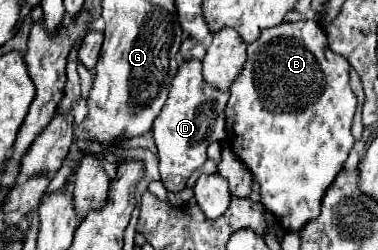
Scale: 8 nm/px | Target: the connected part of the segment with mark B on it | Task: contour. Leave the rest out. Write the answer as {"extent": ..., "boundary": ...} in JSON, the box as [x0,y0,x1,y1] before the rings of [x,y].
{"extent":[225,21,357,231],"boundary":[[[297,21],[297,23],[281,23],[273,29],[267,29],[261,33],[261,37],[257,41],[253,41],[247,47],[247,63],[241,71],[241,75],[233,81],[233,85],[229,87],[231,91],[231,99],[227,103],[225,115],[227,115],[227,139],[229,145],[233,149],[235,155],[239,155],[239,159],[245,163],[245,167],[251,171],[251,175],[255,177],[255,181],[261,187],[261,203],[265,209],[269,209],[277,219],[277,223],[281,225],[281,229],[285,231],[301,231],[311,219],[319,217],[321,213],[321,199],[327,191],[327,187],[335,181],[337,173],[343,169],[343,163],[351,151],[351,147],[355,145],[355,139],[351,135],[351,123],[355,117],[355,109],[357,109],[357,97],[349,85],[349,61],[337,53],[333,53],[327,45],[327,37],[323,27],[317,21]]]}

